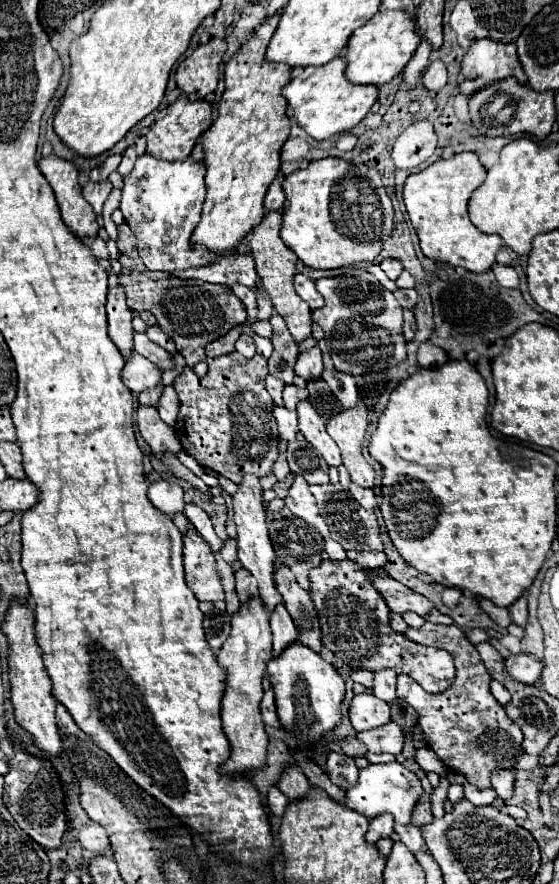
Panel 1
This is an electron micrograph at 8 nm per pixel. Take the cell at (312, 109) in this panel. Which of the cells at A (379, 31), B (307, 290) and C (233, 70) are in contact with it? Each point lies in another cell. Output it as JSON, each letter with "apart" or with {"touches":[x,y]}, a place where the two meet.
{"A":{"touches":[351,81]},"B":"apart","C":{"touches":[284,96]}}

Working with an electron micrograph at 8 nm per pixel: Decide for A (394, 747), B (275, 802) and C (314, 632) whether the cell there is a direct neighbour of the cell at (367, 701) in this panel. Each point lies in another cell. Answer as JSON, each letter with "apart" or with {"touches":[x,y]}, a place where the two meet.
{"A":{"touches":[374,727]},"B":"apart","C":"apart"}

